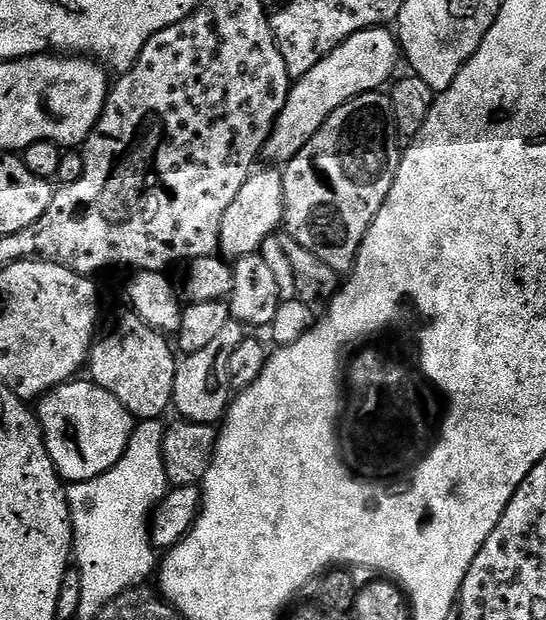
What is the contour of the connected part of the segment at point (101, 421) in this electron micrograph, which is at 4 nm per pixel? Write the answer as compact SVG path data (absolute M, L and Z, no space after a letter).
M77 377L44 392L38 406L40 434L65 484L90 481L106 473L126 453L134 426L132 414L114 393L106 393L97 383Z

